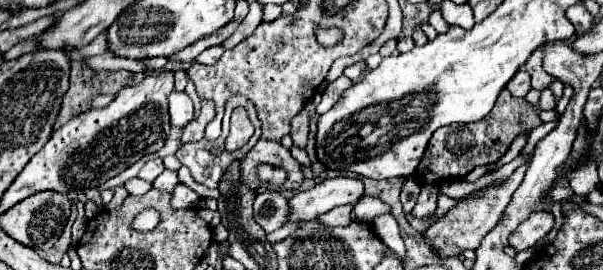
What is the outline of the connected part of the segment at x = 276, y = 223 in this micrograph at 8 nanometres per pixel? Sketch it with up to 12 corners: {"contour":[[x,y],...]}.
{"contour":[[257,194],[253,218],[266,234],[289,218],[287,198]]}

